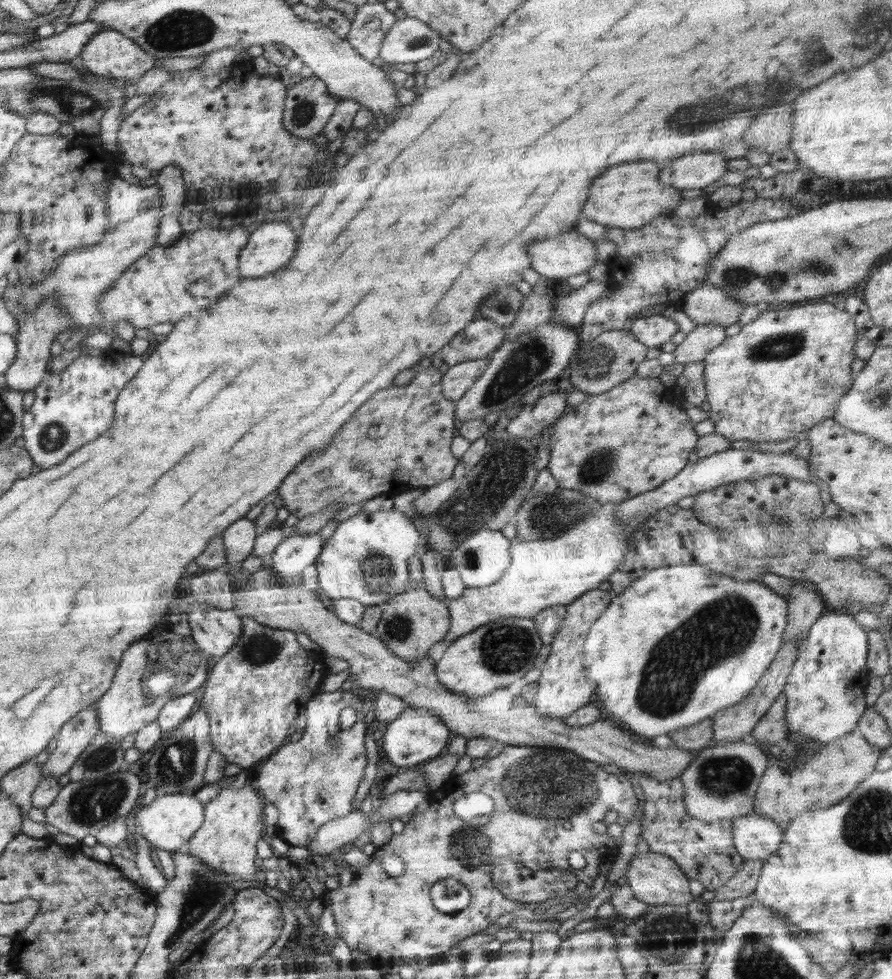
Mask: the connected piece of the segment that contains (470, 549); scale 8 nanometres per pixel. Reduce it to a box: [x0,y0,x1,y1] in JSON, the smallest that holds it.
[451,528,511,587]

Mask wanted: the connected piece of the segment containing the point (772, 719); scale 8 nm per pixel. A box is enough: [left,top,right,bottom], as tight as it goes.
[751,695,789,744]

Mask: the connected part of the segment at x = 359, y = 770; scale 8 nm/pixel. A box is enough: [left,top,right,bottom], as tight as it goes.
[252,688,368,846]

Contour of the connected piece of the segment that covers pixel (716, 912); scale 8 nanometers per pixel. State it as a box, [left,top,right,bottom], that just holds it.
[705,897,752,936]

